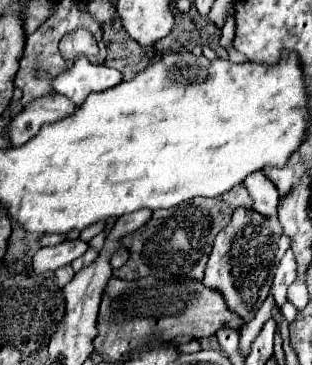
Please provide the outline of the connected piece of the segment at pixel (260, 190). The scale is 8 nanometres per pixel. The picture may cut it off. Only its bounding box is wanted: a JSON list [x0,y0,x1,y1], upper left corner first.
[244,171,280,217]

